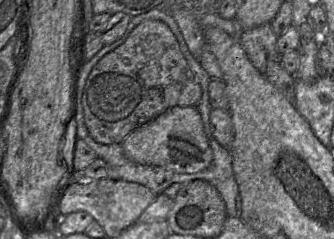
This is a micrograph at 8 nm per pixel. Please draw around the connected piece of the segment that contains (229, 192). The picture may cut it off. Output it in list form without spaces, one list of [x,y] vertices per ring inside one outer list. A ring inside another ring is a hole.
[[[210,137],[209,142],[213,151],[213,161],[207,169],[194,174],[196,179],[209,182],[219,191],[226,204],[227,217],[235,216],[239,187],[233,172],[232,154],[214,138]]]

